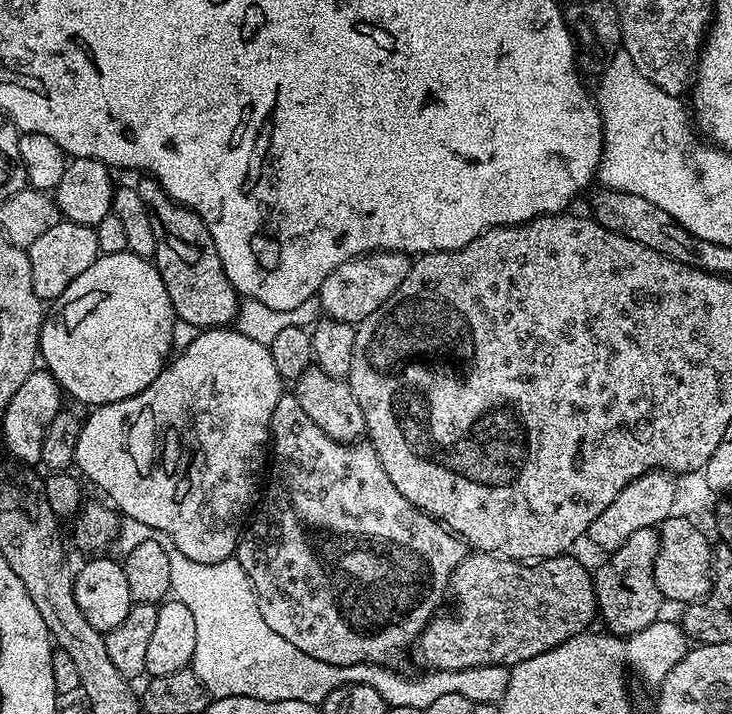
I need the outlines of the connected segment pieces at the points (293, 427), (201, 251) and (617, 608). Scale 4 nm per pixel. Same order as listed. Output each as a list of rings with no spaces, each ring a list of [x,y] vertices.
[[[281,395],[272,415],[270,471],[267,473],[258,507],[246,531],[241,535],[234,553],[235,559],[240,561],[242,570],[246,570],[252,588],[256,592],[258,610],[262,618],[266,618],[266,626],[270,626],[274,634],[282,634],[282,638],[286,638],[290,646],[298,646],[302,654],[310,654],[310,658],[318,658],[318,662],[330,662],[334,666],[387,665],[389,663],[387,660],[391,656],[398,655],[403,648],[408,648],[411,644],[413,647],[424,632],[424,627],[441,611],[440,603],[443,602],[444,596],[446,600],[449,595],[454,570],[464,561],[465,555],[466,545],[456,533],[449,532],[441,521],[416,508],[406,498],[402,498],[402,494],[398,494],[398,486],[394,486],[394,482],[390,482],[390,477],[386,475],[386,470],[382,470],[382,462],[378,462],[378,454],[372,443],[341,442],[330,438],[322,430],[318,430],[314,422],[308,420],[306,410],[298,406],[295,395]]]
[[[144,178],[135,185],[138,194],[142,194],[142,202],[146,202],[146,210],[150,214],[150,226],[154,226],[154,246],[156,254],[154,263],[162,282],[166,286],[166,294],[170,294],[172,311],[177,321],[192,325],[197,330],[205,328],[222,328],[233,323],[238,307],[238,293],[226,278],[222,258],[218,258],[218,250],[214,246],[214,238],[210,230],[206,230],[206,222],[198,213],[192,211],[187,204],[179,204],[155,178]]]
[[[655,527],[638,530],[618,546],[618,550],[607,553],[603,557],[604,565],[595,569],[596,606],[599,619],[609,633],[627,638],[636,632],[646,630],[654,621],[661,619],[660,604],[665,603],[664,595],[654,582],[654,562],[660,545],[660,534]]]

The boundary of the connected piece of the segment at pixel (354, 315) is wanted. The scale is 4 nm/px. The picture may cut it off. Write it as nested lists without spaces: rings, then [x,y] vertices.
[[[377,250],[342,262],[320,284],[318,299],[325,317],[341,320],[353,326],[359,326],[398,286],[402,286],[402,278],[406,278],[410,260],[403,252],[386,252]]]

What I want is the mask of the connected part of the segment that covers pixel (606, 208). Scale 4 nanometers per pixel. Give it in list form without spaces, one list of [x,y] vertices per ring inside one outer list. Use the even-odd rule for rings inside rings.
[[[604,188],[593,198],[592,212],[591,215],[596,223],[601,224],[602,227],[622,234],[642,246],[650,246],[650,250],[658,250],[658,254],[685,262],[693,259],[694,237],[673,216],[666,214],[662,206],[654,206],[654,202],[646,202],[646,198],[638,198],[638,194],[626,194],[615,192],[612,188]]]

